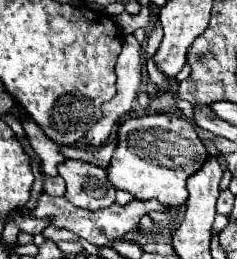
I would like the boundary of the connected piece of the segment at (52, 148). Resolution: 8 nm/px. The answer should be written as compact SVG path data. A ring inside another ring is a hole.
M25 120L23 128L27 132L27 138L29 138L33 150L39 154L39 158L43 162L43 172L49 174L49 176L55 176L57 166L65 160L65 156L61 152L61 146L57 142L53 142L51 138L47 138L43 134L43 130L33 120Z

